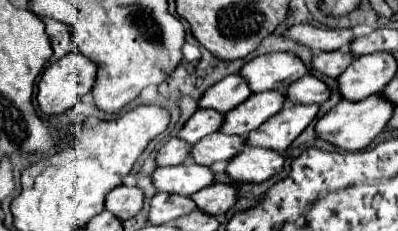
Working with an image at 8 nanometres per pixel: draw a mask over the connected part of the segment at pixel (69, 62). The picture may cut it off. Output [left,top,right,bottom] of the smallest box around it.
[37,50,95,116]

